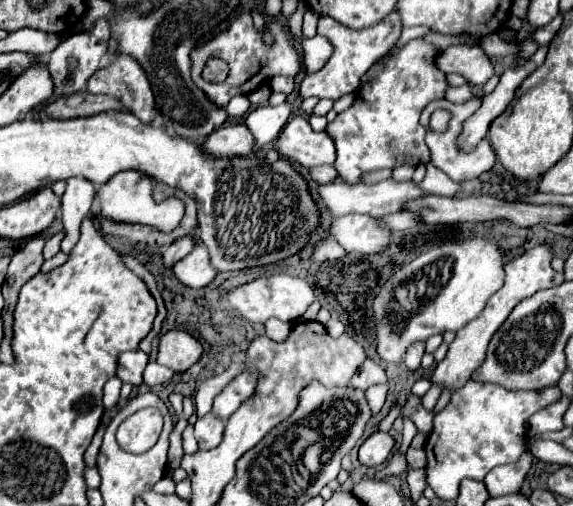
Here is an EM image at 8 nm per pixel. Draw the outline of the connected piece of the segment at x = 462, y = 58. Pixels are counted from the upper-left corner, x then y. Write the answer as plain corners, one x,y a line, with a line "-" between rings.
450,46
436,56
436,66
442,72
458,72
472,86
484,86
494,76
494,66
490,58
484,58
480,46

